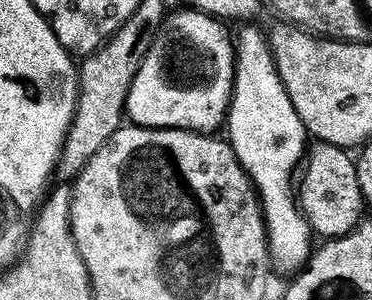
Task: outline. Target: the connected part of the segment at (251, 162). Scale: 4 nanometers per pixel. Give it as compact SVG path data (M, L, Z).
M244 25L240 32L235 32L234 46L236 48L236 76L232 86L232 104L228 106L226 128L227 142L232 144L234 153L248 174L248 179L256 189L260 208L264 214L264 224L268 230L268 258L271 266L280 271L296 273L308 262L308 256L314 250L314 232L306 217L300 212L300 204L294 194L294 176L306 155L310 136L302 125L302 117L294 113L294 105L290 105L290 97L282 85L282 77L278 77L276 62L272 56L270 39L256 27Z

